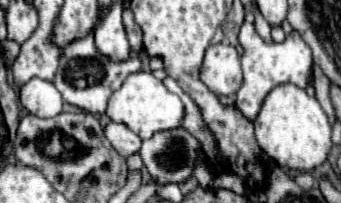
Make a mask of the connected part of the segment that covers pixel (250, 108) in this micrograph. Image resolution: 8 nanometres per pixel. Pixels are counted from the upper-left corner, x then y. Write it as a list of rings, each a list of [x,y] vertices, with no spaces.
[[[244,22],[238,34],[238,42],[244,48],[240,62],[242,62],[242,72],[244,72],[244,84],[240,86],[236,94],[236,108],[248,118],[254,120],[260,112],[260,106],[268,92],[284,82],[292,82],[300,88],[306,88],[310,84],[310,74],[312,74],[312,52],[310,46],[300,38],[300,34],[294,30],[286,34],[284,42],[266,42],[258,36],[254,30],[254,24]]]

